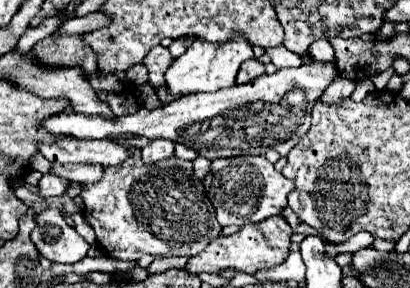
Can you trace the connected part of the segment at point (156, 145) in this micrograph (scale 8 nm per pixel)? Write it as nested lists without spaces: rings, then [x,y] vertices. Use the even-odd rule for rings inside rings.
[[[154,139],[146,147],[142,147],[144,163],[156,163],[160,159],[168,159],[174,155],[174,143],[170,139]]]

